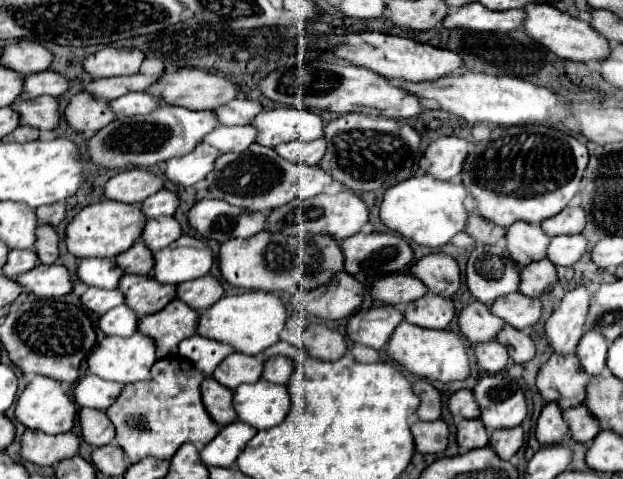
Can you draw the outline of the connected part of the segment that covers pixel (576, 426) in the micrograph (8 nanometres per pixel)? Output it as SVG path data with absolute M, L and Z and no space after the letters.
M577 406L577 408L569 408L563 412L563 418L567 420L569 424L569 430L571 430L571 436L575 442L591 442L597 432L601 430L599 428L599 422L597 418L593 418L593 414L587 410L587 406Z

